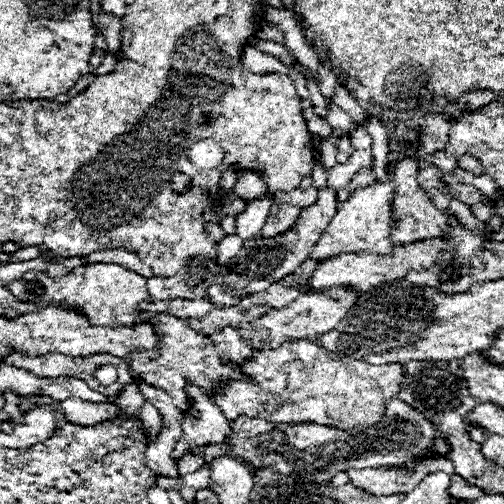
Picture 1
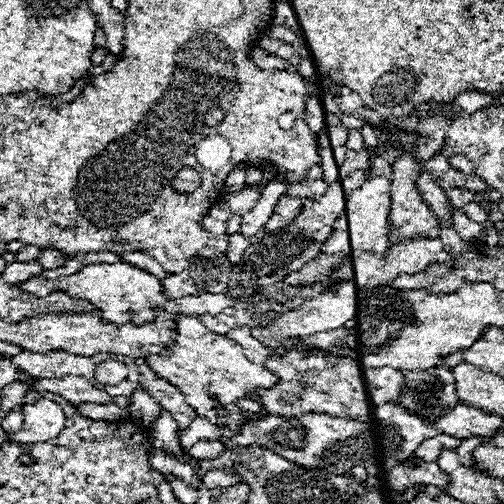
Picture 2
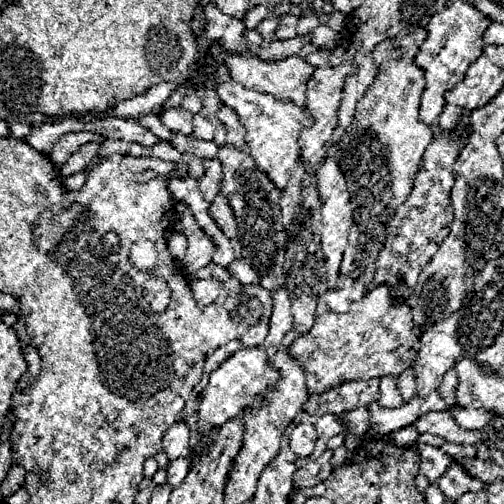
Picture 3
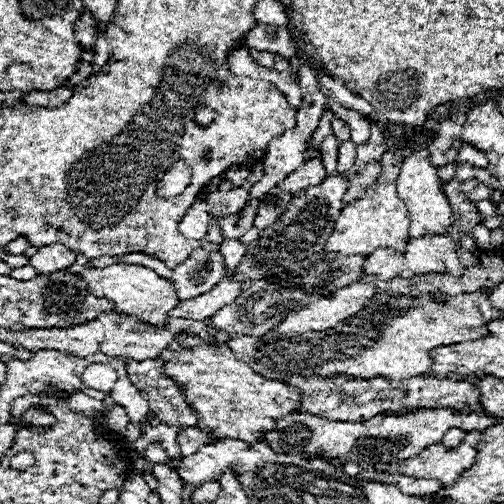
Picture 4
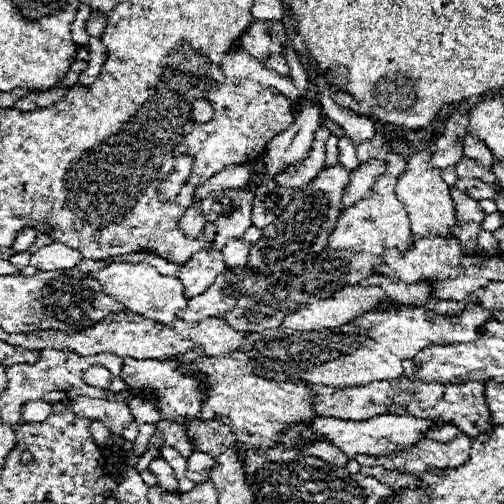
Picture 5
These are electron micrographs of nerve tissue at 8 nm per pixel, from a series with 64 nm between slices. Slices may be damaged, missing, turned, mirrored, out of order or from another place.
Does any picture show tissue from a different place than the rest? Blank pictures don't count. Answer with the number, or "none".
none

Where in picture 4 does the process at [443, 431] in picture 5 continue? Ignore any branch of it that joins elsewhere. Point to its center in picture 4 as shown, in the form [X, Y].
[453, 439]

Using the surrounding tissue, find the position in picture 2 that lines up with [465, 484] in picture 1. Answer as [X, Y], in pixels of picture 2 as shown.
[447, 489]

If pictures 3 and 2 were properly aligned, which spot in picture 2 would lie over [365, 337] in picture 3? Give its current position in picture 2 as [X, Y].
[231, 387]

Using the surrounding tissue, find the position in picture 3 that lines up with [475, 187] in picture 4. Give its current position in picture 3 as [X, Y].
[283, 22]

